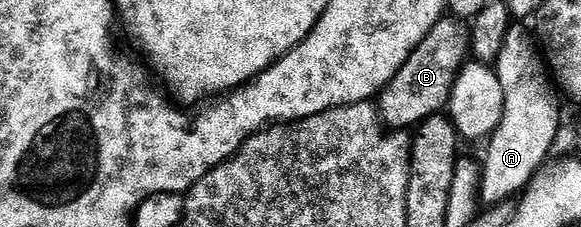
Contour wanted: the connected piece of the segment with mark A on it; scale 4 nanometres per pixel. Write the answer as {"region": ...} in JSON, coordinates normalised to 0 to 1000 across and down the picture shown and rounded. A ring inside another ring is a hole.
{"region":[[[895,97],[876,110],[862,194],[862,220],[850,269],[850,304],[859,357],[861,401],[866,410],[867,507],[861,520],[859,551],[842,595],[833,696],[826,705],[828,789],[823,855],[828,885],[840,907],[873,885],[878,868],[883,868],[890,828],[895,828],[902,802],[914,793],[938,718],[940,700],[935,696],[935,678],[941,648],[952,643],[967,555],[964,449],[950,405],[954,379],[947,317],[938,260],[919,198],[917,154],[907,110]]]}

